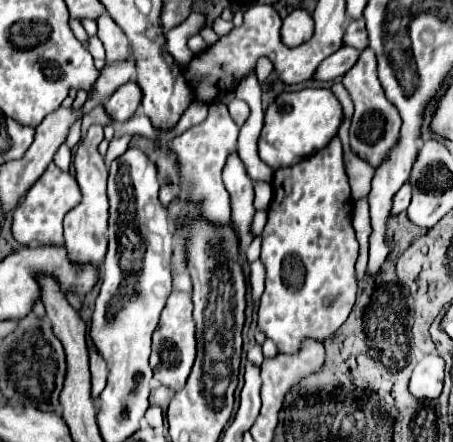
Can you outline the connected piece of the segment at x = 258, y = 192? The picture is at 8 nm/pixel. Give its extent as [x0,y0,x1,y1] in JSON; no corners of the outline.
[253,180,273,210]

